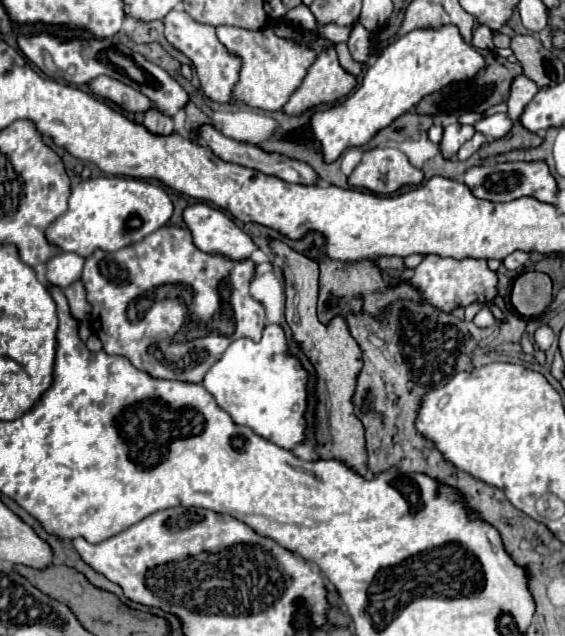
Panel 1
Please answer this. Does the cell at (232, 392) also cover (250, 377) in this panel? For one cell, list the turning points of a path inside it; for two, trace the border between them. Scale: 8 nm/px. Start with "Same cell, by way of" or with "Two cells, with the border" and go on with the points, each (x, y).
Same cell, by way of (234, 373)

